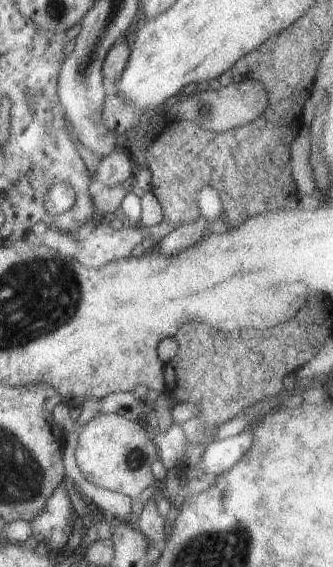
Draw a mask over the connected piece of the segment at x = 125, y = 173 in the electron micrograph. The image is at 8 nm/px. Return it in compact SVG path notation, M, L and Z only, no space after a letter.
M126 149L102 157L96 171L96 180L104 187L115 184L129 185L135 165Z

